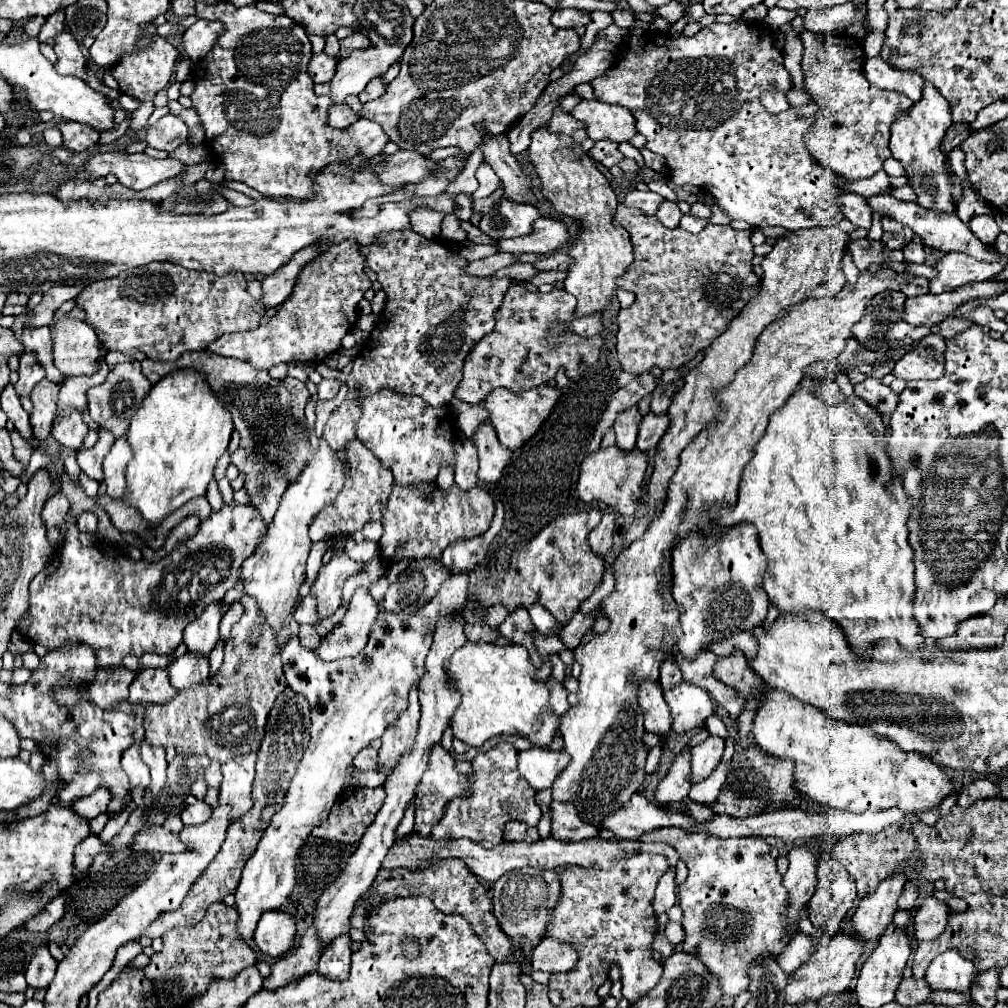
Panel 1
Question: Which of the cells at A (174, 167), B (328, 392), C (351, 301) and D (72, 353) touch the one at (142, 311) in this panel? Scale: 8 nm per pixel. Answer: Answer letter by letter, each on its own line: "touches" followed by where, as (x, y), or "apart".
A: apart
B: apart
C: touches (232, 333)
D: touches (94, 332)

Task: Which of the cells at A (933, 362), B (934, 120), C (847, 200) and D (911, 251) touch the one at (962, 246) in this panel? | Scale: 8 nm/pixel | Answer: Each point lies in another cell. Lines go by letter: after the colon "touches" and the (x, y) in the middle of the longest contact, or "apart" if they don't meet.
A: apart
B: touches (934, 209)
C: touches (870, 205)
D: touches (921, 239)

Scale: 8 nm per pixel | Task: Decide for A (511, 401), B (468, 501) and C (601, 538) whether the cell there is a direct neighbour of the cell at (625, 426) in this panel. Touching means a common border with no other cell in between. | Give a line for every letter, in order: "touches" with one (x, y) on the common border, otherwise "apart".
A: apart
B: apart
C: apart

